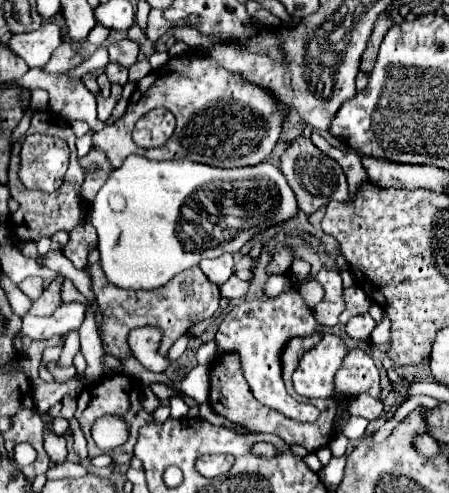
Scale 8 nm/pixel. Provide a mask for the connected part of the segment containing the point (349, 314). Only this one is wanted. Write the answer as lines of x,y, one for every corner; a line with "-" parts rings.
357,284
349,286
343,290
343,298
345,298
345,310
341,312
339,320
341,324
347,324
353,316
357,314
365,314
369,312
369,306
371,306
371,300
365,296
365,292
361,292
361,288

